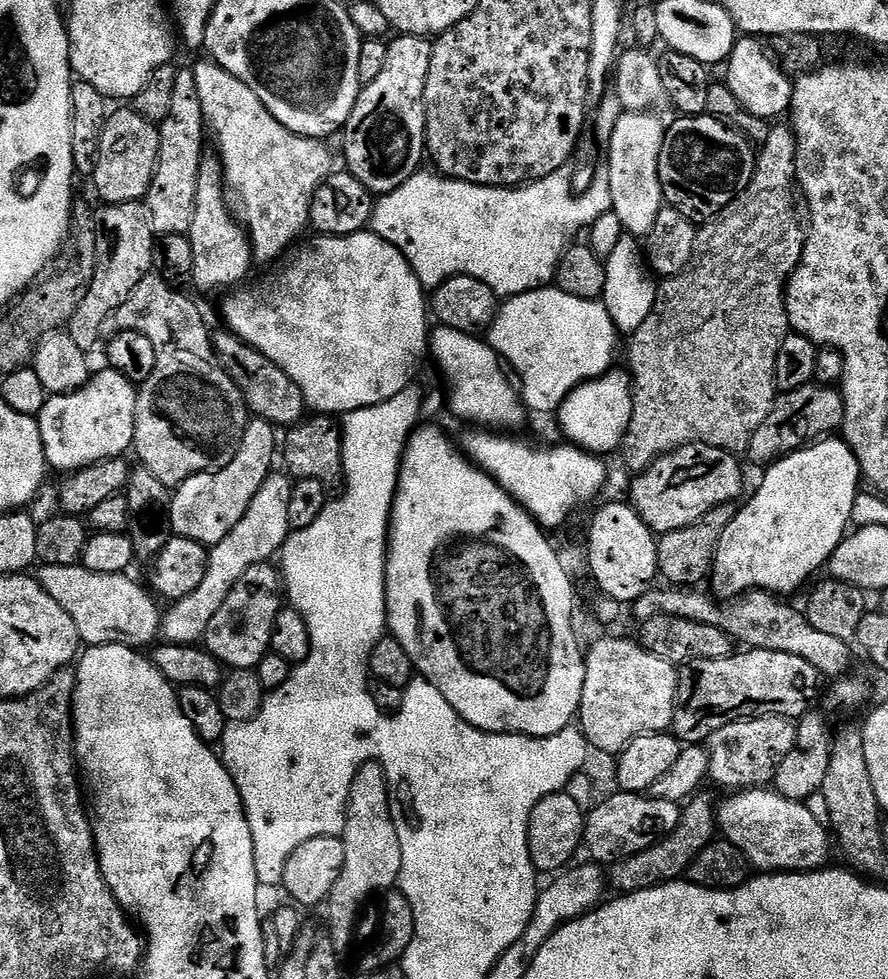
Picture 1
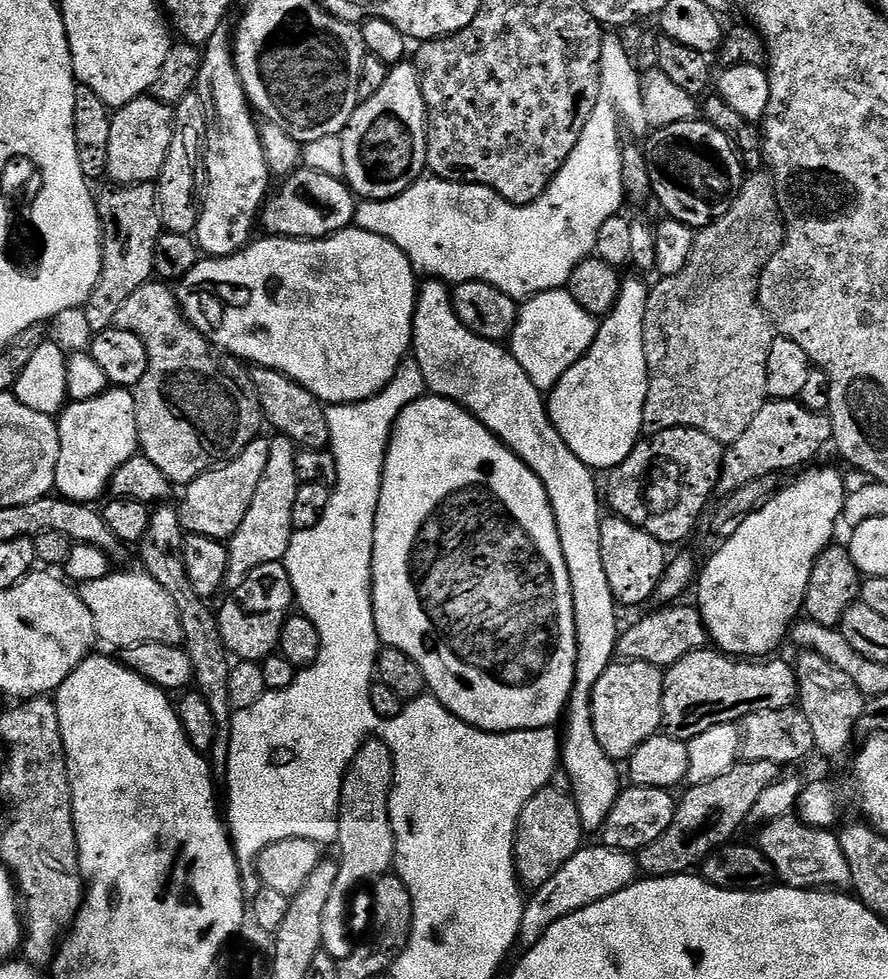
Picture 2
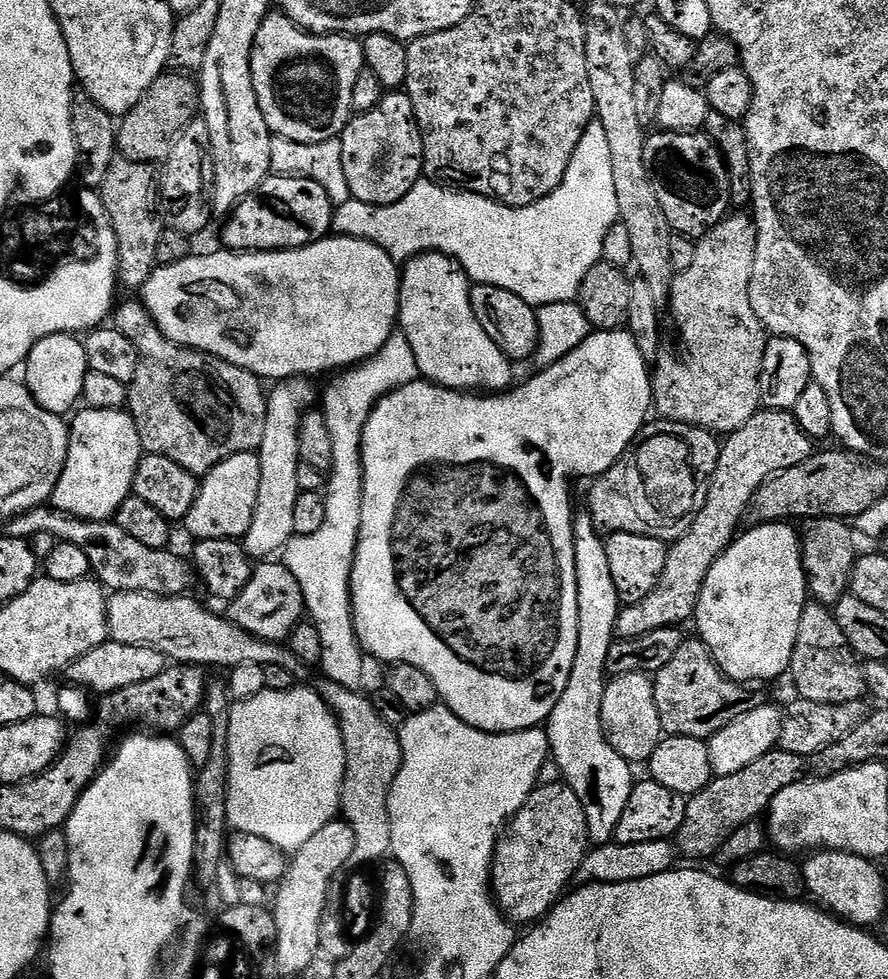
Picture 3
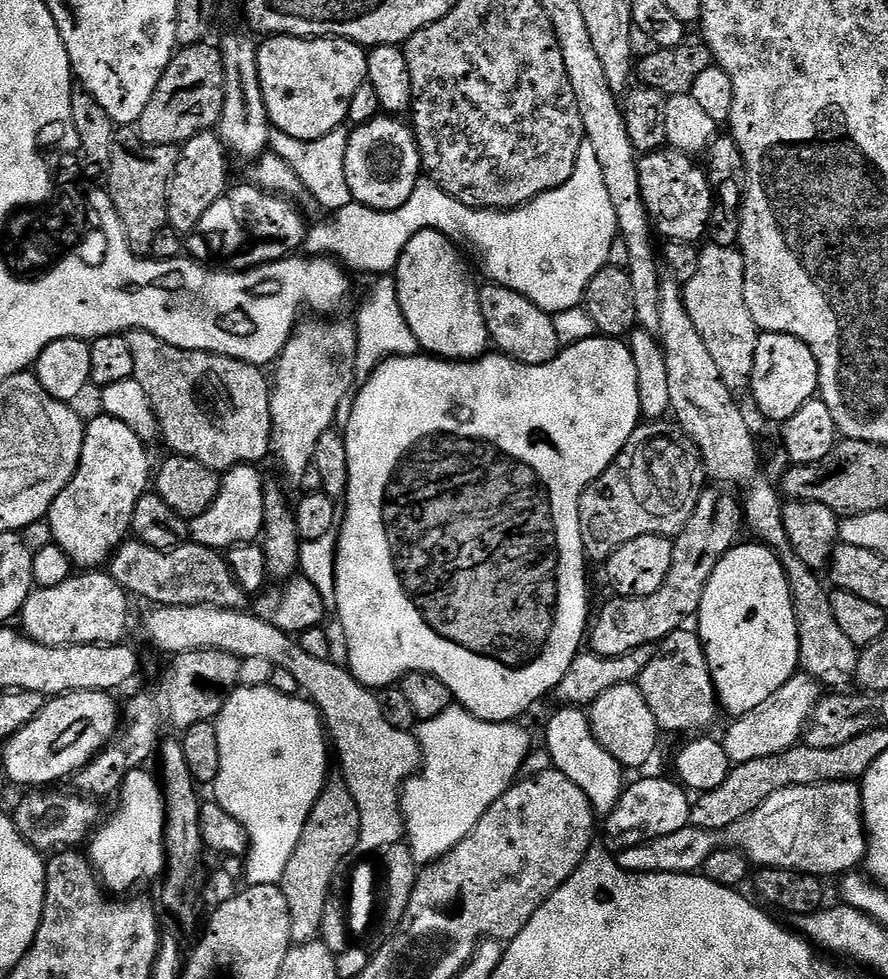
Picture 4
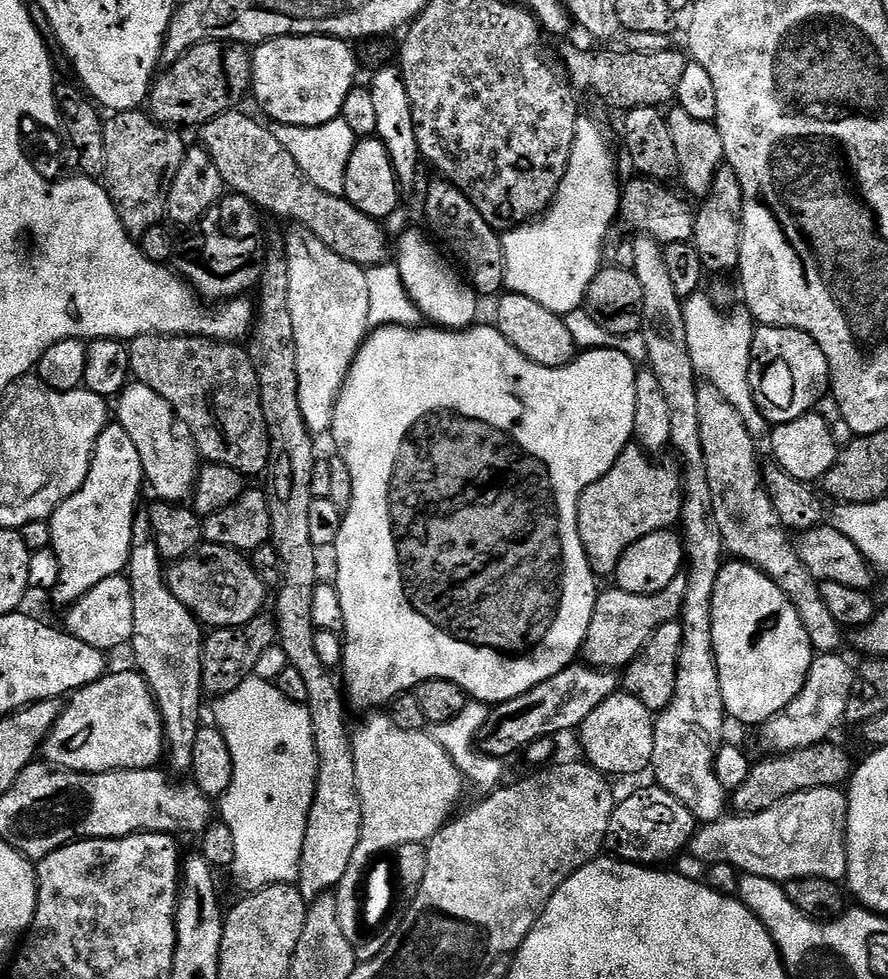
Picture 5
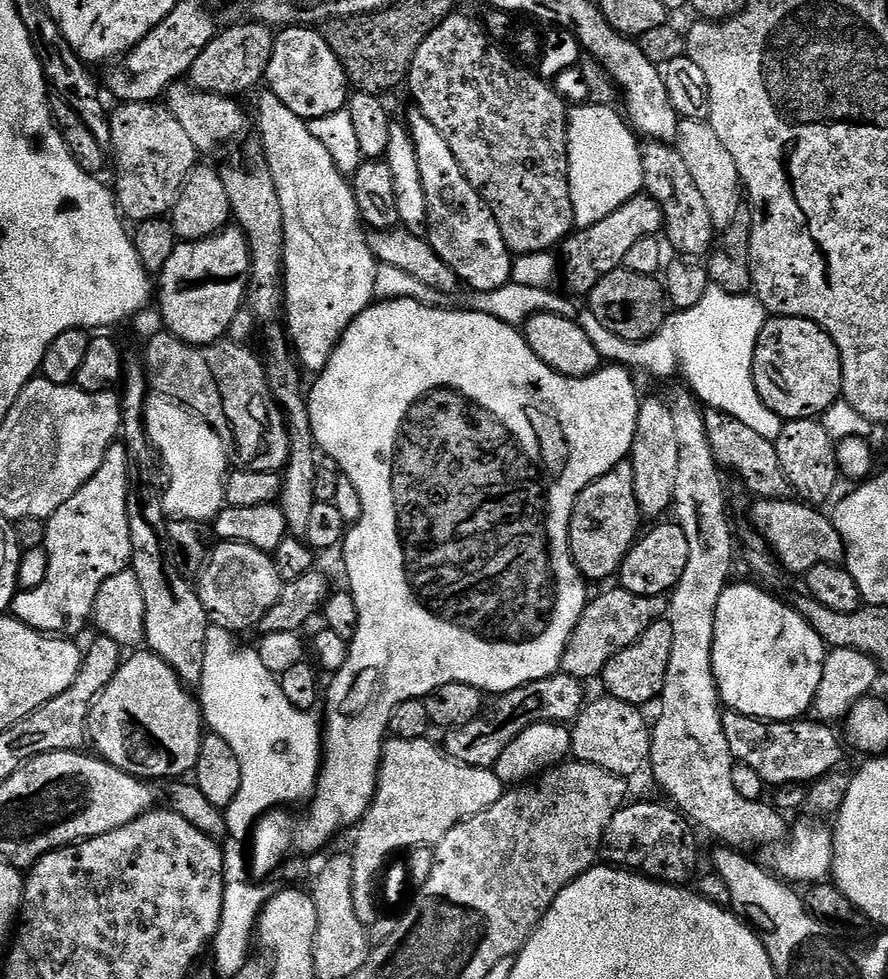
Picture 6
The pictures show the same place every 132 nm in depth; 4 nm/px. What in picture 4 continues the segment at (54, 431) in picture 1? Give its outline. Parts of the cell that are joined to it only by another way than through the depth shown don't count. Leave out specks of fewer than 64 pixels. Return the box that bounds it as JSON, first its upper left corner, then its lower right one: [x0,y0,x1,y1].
[47,414,150,570]

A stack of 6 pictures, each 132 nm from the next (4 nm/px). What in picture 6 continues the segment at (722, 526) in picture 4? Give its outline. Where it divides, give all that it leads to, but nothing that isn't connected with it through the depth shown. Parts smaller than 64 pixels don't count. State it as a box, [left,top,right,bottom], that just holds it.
[562,586,668,682]

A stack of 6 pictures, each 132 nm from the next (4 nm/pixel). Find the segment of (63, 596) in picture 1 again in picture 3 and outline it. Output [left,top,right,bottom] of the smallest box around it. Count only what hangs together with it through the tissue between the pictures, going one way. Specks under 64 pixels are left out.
[108,592,294,670]

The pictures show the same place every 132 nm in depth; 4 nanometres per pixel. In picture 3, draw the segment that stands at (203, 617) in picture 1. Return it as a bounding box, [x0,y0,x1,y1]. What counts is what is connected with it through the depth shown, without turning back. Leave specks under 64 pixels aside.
[242,378,318,562]

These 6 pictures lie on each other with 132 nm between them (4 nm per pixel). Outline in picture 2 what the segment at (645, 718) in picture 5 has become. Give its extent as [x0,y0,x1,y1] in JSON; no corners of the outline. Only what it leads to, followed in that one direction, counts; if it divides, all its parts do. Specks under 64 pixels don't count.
[592,662,664,761]

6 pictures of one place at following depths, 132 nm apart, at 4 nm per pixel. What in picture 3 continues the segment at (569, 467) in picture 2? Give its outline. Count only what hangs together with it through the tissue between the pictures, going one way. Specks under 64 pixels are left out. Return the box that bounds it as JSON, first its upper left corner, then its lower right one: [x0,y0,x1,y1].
[398,252,634,847]

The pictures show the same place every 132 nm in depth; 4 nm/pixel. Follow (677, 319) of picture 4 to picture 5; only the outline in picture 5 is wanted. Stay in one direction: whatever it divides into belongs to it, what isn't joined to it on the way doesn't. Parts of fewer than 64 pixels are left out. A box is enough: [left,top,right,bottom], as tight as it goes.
[696,383,841,653]

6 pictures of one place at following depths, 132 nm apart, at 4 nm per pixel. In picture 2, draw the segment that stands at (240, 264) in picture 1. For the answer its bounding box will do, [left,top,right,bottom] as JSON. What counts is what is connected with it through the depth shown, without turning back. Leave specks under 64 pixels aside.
[194,26,270,257]

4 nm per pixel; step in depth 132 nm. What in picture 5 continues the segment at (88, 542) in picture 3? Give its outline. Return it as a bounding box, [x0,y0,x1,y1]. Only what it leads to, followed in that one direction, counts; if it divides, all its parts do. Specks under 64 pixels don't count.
[166,542,266,629]

